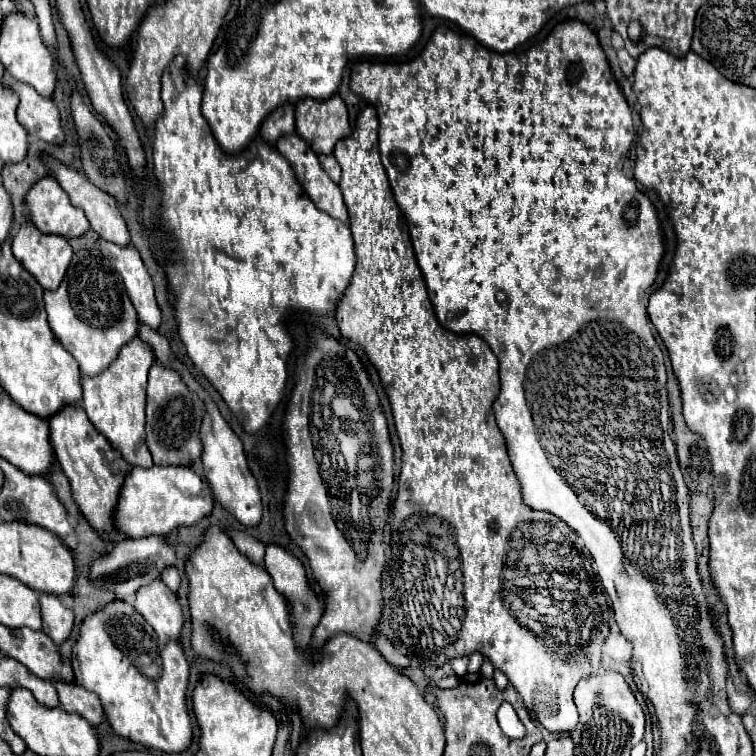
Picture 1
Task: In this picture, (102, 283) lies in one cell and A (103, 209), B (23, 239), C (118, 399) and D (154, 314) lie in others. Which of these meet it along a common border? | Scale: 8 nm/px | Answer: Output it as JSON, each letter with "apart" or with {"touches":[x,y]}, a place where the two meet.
{"A":{"touches":[96,232]},"B":{"touches":[66,268]},"C":{"touches":[112,360]},"D":{"touches":[121,278]}}

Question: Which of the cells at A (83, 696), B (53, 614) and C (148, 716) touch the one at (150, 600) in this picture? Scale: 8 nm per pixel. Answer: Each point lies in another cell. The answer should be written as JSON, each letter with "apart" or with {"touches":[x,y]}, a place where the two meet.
{"A":"apart","B":"apart","C":{"touches":[152,627]}}

